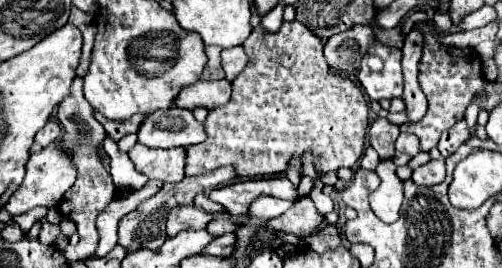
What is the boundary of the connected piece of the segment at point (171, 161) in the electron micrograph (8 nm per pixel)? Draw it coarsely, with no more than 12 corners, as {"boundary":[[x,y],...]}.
{"boundary":[[184,148],[128,152],[148,180],[182,182]]}

